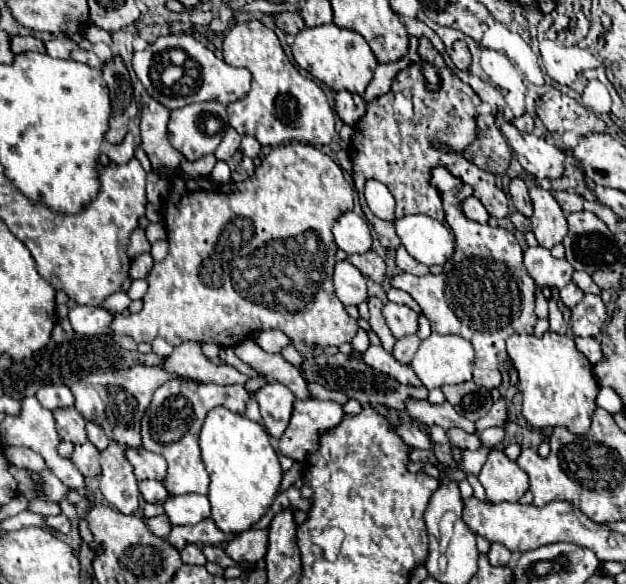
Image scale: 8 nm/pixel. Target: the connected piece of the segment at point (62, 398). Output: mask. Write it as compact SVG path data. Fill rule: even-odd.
M46 385L46 387L40 387L36 397L50 411L54 411L58 407L72 407L74 405L74 395L72 395L68 385Z

